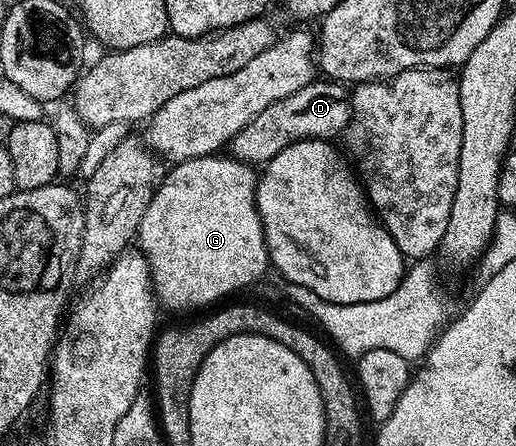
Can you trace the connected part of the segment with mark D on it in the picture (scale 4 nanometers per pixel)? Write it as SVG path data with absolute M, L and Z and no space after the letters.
M319 78L297 90L297 94L289 94L289 98L281 98L281 102L273 102L273 106L265 106L265 110L261 110L261 114L257 114L257 118L253 118L249 126L245 126L245 130L234 136L229 145L229 152L237 160L248 162L253 166L263 166L281 150L285 150L285 146L295 144L298 140L330 141L335 138L331 136L342 137L350 123L351 102L348 89L342 83Z

